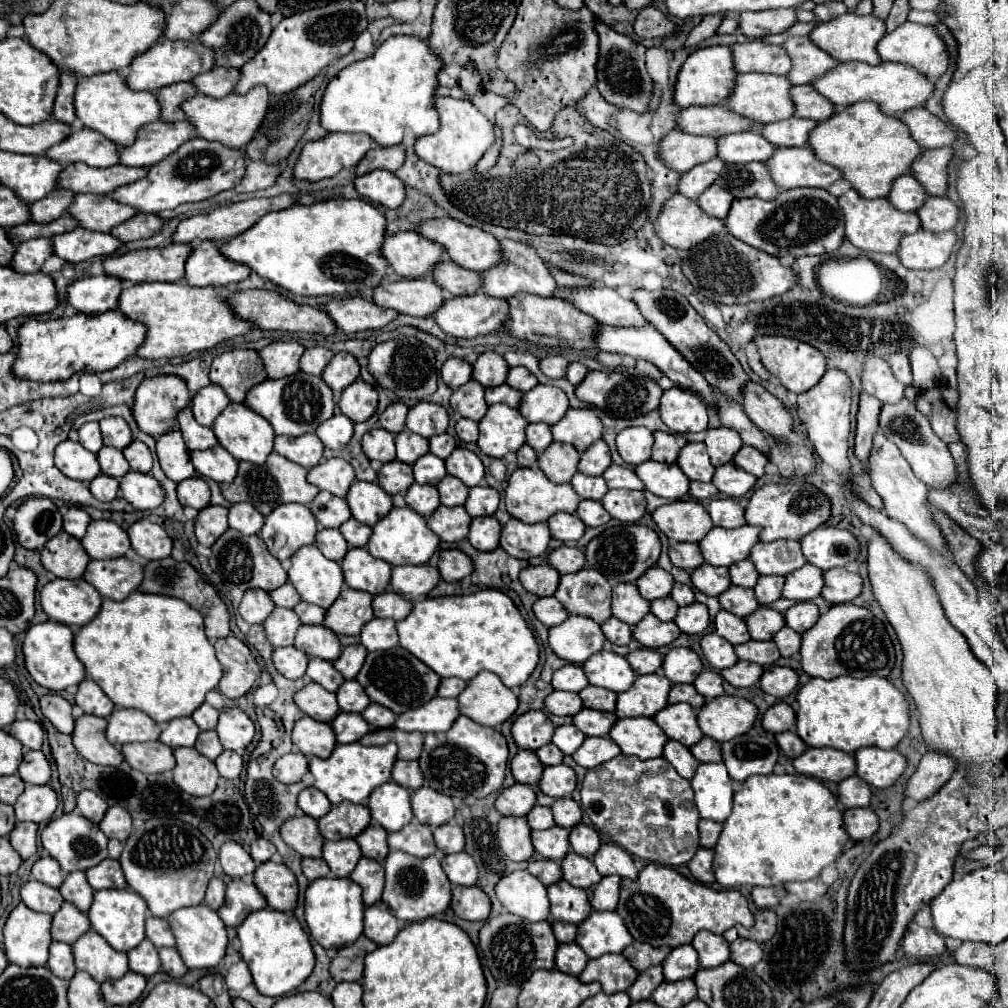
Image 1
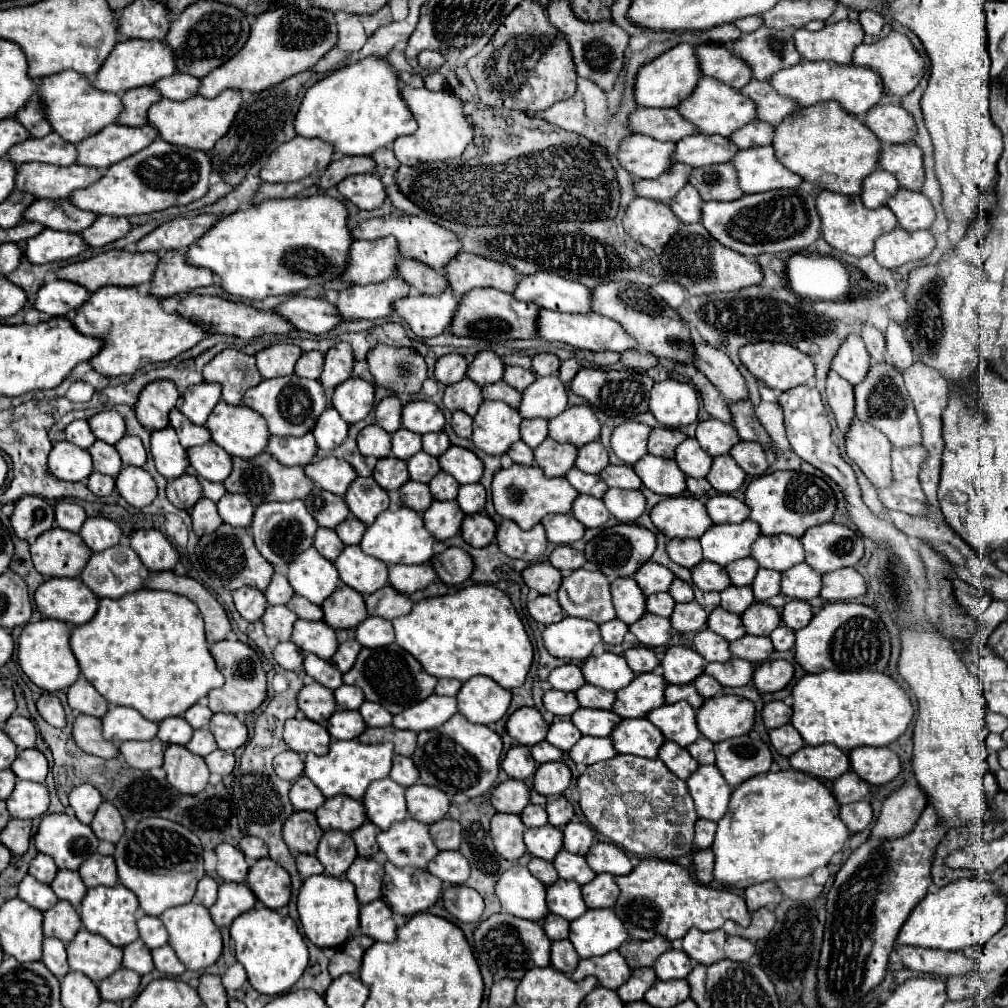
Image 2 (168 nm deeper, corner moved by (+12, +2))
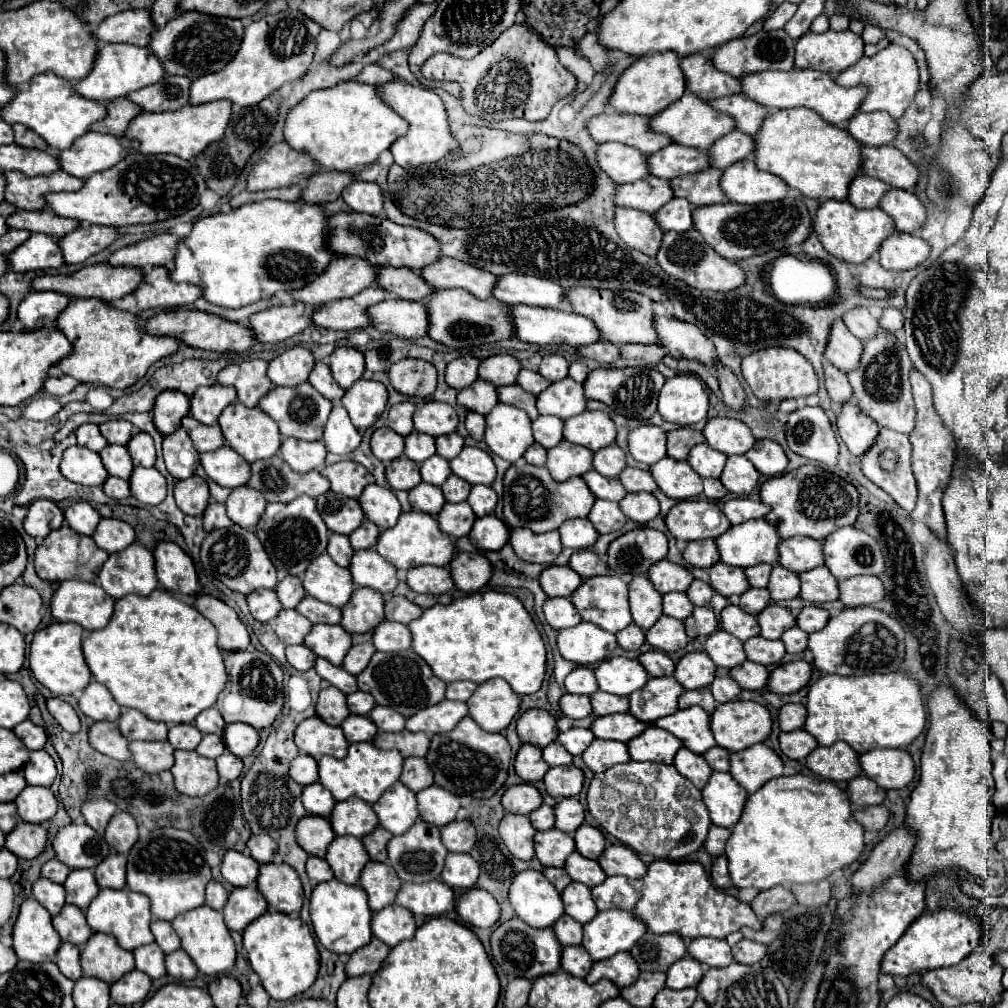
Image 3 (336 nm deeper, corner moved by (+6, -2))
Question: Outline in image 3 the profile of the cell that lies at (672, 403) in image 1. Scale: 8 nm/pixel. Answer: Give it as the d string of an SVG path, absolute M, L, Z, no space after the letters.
M676 374L660 390L658 412L664 420L678 426L692 426L706 418L708 392L704 382L694 374Z

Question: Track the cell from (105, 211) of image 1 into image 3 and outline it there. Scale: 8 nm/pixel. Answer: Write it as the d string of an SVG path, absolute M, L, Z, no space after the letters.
M16 210L8 220L8 228L16 230L30 230L30 232L40 232L48 234L52 238L62 238L70 230L78 228L80 224L70 218L56 218L50 210L38 210L38 212L26 212L26 210Z

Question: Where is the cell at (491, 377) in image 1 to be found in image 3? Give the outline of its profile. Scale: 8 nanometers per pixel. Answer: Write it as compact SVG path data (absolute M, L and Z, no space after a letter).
M496 354L480 362L480 378L492 382L496 388L514 384L520 372L520 362L512 354Z

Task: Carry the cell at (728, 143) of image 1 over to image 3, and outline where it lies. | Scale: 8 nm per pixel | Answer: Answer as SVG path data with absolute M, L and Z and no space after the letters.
M668 144L666 148L646 158L646 168L652 176L670 180L676 176L694 174L696 170L706 170L708 158L704 158L704 150L692 150L688 146Z

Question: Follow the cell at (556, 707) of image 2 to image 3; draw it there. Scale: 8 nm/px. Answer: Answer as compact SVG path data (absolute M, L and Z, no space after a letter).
M564 694L560 698L560 708L570 718L586 718L592 714L590 698L588 696L576 696L576 694Z

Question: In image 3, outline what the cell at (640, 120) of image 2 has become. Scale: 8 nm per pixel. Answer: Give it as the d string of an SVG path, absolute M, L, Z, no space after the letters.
M604 112L598 114L594 118L588 120L586 128L590 132L590 136L596 142L620 142L626 146L632 146L636 150L640 150L642 154L652 154L664 146L668 146L668 138L660 138L660 134L652 134L652 130L648 130L648 126L644 126L644 122L648 122L646 116L628 116L628 114L616 114L616 112Z

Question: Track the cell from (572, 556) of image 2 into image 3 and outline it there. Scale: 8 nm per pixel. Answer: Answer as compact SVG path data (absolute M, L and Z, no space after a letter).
M580 550L580 552L572 554L570 568L574 572L578 572L582 578L592 578L592 576L608 574L608 564L592 550Z

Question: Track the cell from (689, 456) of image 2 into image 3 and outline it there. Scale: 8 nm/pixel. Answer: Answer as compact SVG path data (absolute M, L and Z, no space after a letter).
M698 444L690 450L688 462L702 478L720 478L726 458L726 454L710 448L708 444Z

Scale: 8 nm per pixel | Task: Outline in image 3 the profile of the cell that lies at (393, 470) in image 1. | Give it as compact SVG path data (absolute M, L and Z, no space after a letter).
M400 456L386 466L386 478L392 490L412 490L422 482L418 464L406 456Z

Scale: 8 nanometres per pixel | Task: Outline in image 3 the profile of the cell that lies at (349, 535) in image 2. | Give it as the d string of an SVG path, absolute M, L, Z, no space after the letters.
M364 520L360 530L354 530L350 534L350 542L352 542L354 550L366 550L366 548L374 548L376 546L378 536L380 536L378 526L374 522L370 522L370 520Z

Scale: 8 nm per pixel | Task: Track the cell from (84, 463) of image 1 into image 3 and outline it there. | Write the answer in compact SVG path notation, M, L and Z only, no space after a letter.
M70 446L64 452L60 470L68 480L82 486L102 486L108 478L108 470L104 468L100 456L80 446Z

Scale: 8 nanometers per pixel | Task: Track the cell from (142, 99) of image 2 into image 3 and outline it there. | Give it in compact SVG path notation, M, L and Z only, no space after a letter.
M116 98L106 102L106 116L90 126L90 132L100 132L100 134L112 134L120 136L128 128L128 120L138 116L142 110L136 108L136 104L128 102L126 98Z

